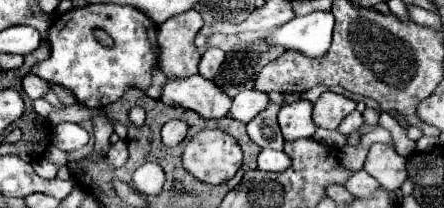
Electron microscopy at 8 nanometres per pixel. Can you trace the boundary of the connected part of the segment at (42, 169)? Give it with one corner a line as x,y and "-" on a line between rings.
40,159
32,163
34,171
41,177
53,179
56,176
56,165
46,159

